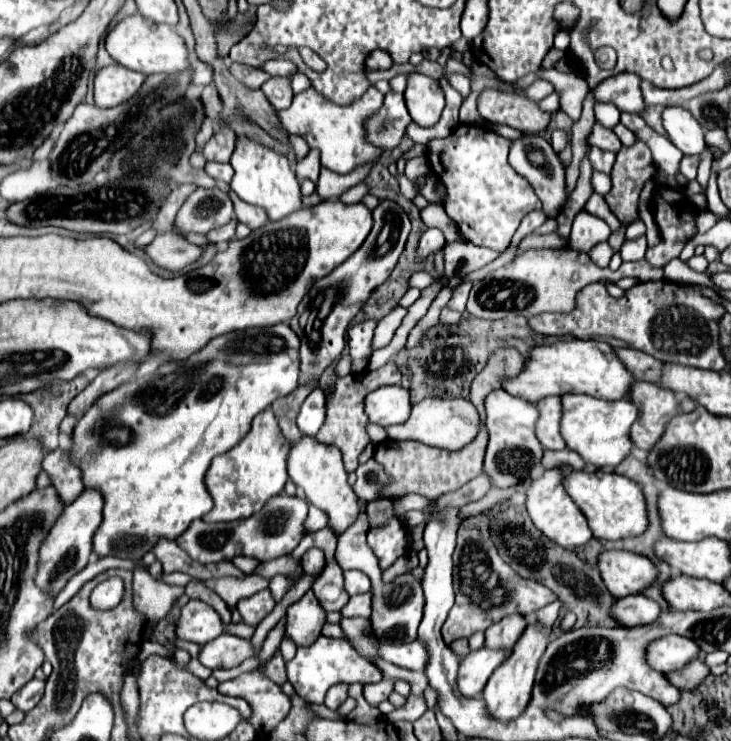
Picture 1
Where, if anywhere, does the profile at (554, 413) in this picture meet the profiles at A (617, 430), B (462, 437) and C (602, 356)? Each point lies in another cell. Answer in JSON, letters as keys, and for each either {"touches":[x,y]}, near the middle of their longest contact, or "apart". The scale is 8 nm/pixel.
{"A":{"touches":[560,423]},"B":"apart","C":{"touches":[548,396]}}

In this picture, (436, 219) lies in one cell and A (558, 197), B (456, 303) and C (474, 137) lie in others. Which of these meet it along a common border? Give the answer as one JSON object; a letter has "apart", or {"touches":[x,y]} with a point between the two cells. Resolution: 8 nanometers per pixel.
{"A":"apart","B":"apart","C":{"touches":[452,220]}}

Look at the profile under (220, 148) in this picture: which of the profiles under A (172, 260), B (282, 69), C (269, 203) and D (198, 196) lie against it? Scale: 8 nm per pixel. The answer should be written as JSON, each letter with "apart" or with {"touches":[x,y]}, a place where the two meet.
{"A":"apart","B":"apart","C":{"touches":[234,149]},"D":"apart"}

